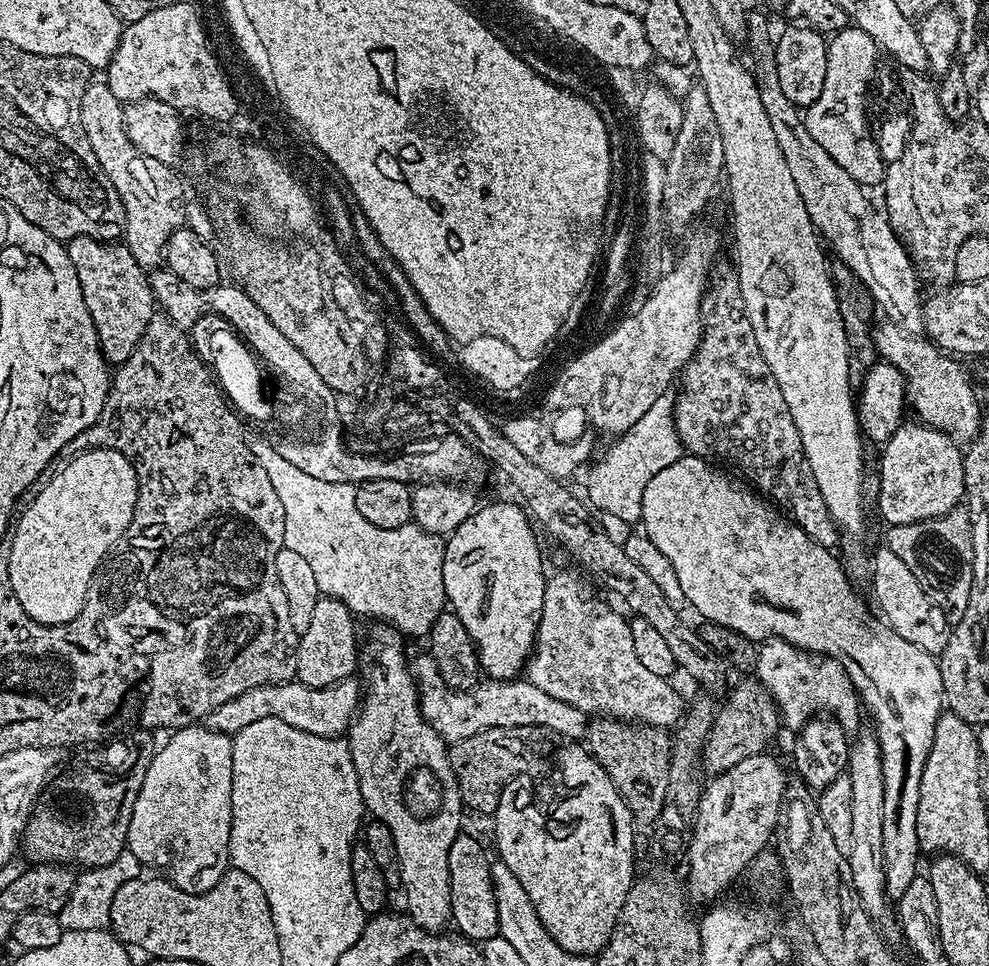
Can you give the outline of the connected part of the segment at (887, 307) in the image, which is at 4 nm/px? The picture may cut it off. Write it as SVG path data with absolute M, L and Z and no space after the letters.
M749 11L746 18L746 45L748 44L752 54L752 73L758 86L759 98L812 225L817 228L829 247L834 248L843 267L850 269L854 277L868 289L869 296L879 311L881 308L889 321L912 336L921 335L924 332L924 307L920 284L916 281L917 265L909 256L903 240L892 229L887 215L868 200L865 187L850 177L850 174L814 141L801 111L786 98L778 81L776 40L774 32L772 36L767 16L762 12Z

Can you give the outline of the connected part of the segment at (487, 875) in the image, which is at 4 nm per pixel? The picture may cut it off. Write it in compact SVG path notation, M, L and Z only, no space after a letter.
M468 834L454 838L454 846L450 846L450 906L451 923L454 928L456 924L455 931L465 940L483 942L500 934L498 906L492 889L490 856L487 856L483 846Z

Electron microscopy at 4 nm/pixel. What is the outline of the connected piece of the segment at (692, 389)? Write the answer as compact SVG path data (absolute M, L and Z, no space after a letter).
M728 270L721 276L711 277L702 305L700 344L682 371L683 380L684 385L676 396L672 417L685 453L689 456L703 456L709 462L729 460L753 480L751 483L769 501L779 505L792 523L810 534L814 542L825 546L835 545L836 536L838 537L836 523L828 512L826 502L822 502L822 494L804 457L802 442L798 438L798 426L794 426L794 418L790 418L790 406L786 406L786 398L782 398L782 390L778 390L778 382L774 374L770 374L770 366L766 366L762 350L758 350L750 318L744 315L744 303L735 271Z

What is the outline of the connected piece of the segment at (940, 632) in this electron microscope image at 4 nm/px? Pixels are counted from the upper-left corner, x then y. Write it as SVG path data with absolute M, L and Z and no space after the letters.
M880 546L876 557L871 557L870 572L872 568L872 592L876 595L876 604L880 607L879 615L888 627L895 630L898 638L906 638L906 642L914 642L918 650L926 650L931 656L939 657L942 650L946 650L946 642L950 625L942 610L922 590L918 578L906 567L906 562L898 558L886 546Z

